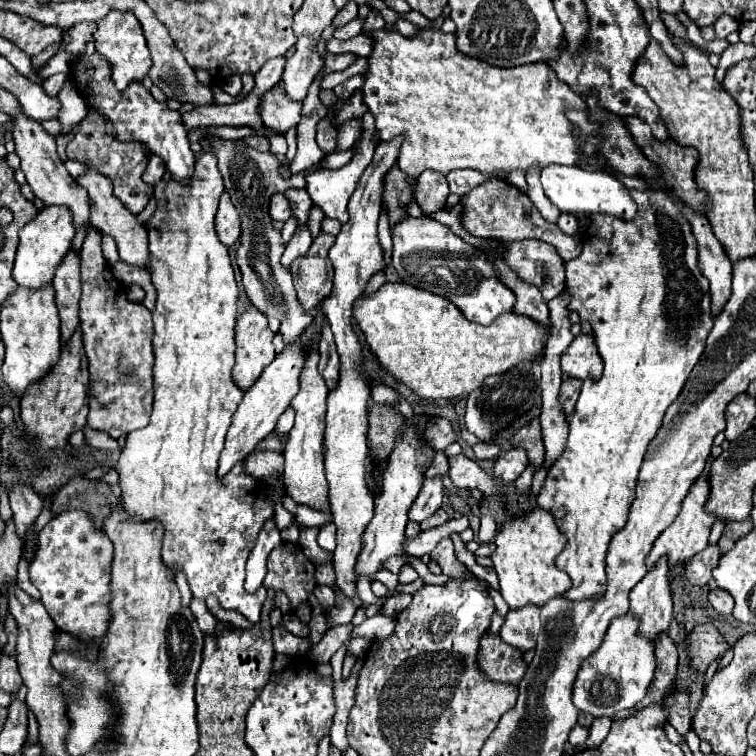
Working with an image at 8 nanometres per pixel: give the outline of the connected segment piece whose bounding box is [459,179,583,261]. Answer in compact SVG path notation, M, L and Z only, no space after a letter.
M491 179L475 189L471 189L461 199L463 211L461 211L461 225L477 237L493 237L493 239L505 239L505 241L517 241L523 239L538 239L553 245L557 253L563 257L563 261L571 261L579 257L583 243L581 239L563 233L557 224L547 222L541 213L533 207L527 193L513 187L509 181L503 179Z

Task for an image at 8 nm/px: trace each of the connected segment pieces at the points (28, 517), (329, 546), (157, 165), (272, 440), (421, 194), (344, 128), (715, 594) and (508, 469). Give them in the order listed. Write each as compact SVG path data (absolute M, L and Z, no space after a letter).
M15 483L13 489L9 491L9 501L13 509L13 523L17 527L17 535L25 541L29 529L33 527L35 519L43 509L43 499L35 495L31 485Z
M333 522L321 526L317 536L318 545L329 553L336 548L336 527Z
M153 155L153 157L149 159L149 163L147 163L145 173L143 173L143 181L145 181L147 185L155 187L155 185L163 179L163 175L165 175L165 163L163 163L161 157Z
M273 431L273 433L269 433L263 441L259 441L259 445L257 445L257 449L255 449L255 451L275 451L275 453L279 453L279 455L281 455L281 453L285 451L287 439L289 439L289 435L279 437L279 435Z
M423 171L415 181L415 201L425 211L427 217L443 209L445 199L449 195L449 185L445 175L437 175L435 171Z
M351 119L351 121L345 121L341 127L337 127L337 147L335 151L347 151L351 149L359 137L361 137L361 121L359 119Z
M713 589L709 591L709 603L713 605L713 609L719 613L719 615L731 615L733 613L733 607L735 607L735 601L733 597L723 591L723 589Z
M511 449L501 453L493 465L493 477L503 483L513 483L527 467L527 453L523 449Z

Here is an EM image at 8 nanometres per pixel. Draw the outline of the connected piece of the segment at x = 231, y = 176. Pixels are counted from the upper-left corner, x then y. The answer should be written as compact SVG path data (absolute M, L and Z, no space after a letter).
M213 137L211 145L213 145L211 151L219 159L219 171L223 175L225 189L231 193L233 205L241 215L241 245L237 249L237 265L243 275L243 287L251 303L263 315L277 317L281 321L281 335L285 345L289 345L293 343L293 339L297 339L297 335L305 331L305 327L309 327L311 315L307 315L303 307L297 303L291 273L285 271L285 267L281 267L279 263L283 255L283 241L281 241L281 233L271 227L269 199L271 195L283 193L289 187L305 187L307 171L301 171L291 179L283 179L277 173L279 161L273 153L259 153L247 147L241 139L223 141L219 137Z

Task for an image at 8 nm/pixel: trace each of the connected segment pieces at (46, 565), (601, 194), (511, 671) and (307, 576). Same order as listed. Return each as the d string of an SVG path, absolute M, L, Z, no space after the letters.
M67 511L53 517L39 535L41 547L31 561L31 583L41 591L57 629L69 631L85 643L101 643L109 623L109 567L113 561L113 543L105 531L93 527L83 511Z
M549 165L541 171L541 185L549 201L563 213L605 213L623 221L631 221L637 215L637 203L629 189L607 171L585 171L569 165Z
M485 633L485 639L481 639L479 661L485 675L493 677L493 681L513 685L521 681L527 669L527 665L523 663L523 653L505 645L499 637L491 637L489 633Z
M281 543L269 553L267 577L263 587L281 591L291 601L291 611L301 603L309 603L309 595L315 591L315 565L305 557L301 545Z

